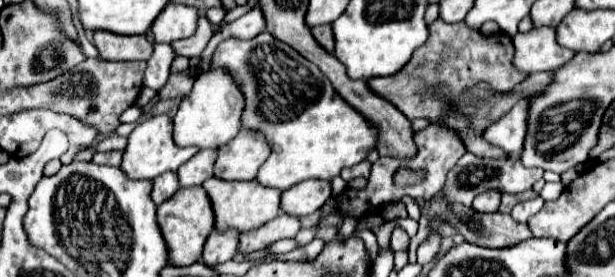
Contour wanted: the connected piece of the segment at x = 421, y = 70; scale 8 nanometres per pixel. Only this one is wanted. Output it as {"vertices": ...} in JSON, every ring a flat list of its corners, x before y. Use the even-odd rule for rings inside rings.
{"vertices":[[435,19,429,25,429,39,421,49,417,49,411,57,411,61,395,75,387,77,375,77,369,79,369,87,391,101,409,121,415,119,429,119,431,123,445,125,463,137,463,143,467,151,475,153,477,157,491,157,501,159,505,157,505,151,499,147,493,147,483,139,483,133,477,133,471,125,471,117,463,115,459,117,455,113,455,103,447,103,443,97,459,97,461,93,473,89,479,81,487,83,491,91,495,93,507,93,515,85,519,85,525,77,525,73,519,73,513,65,513,43,507,33,499,31,493,35,483,35,475,29,469,29,465,23,445,23,443,19]]}

